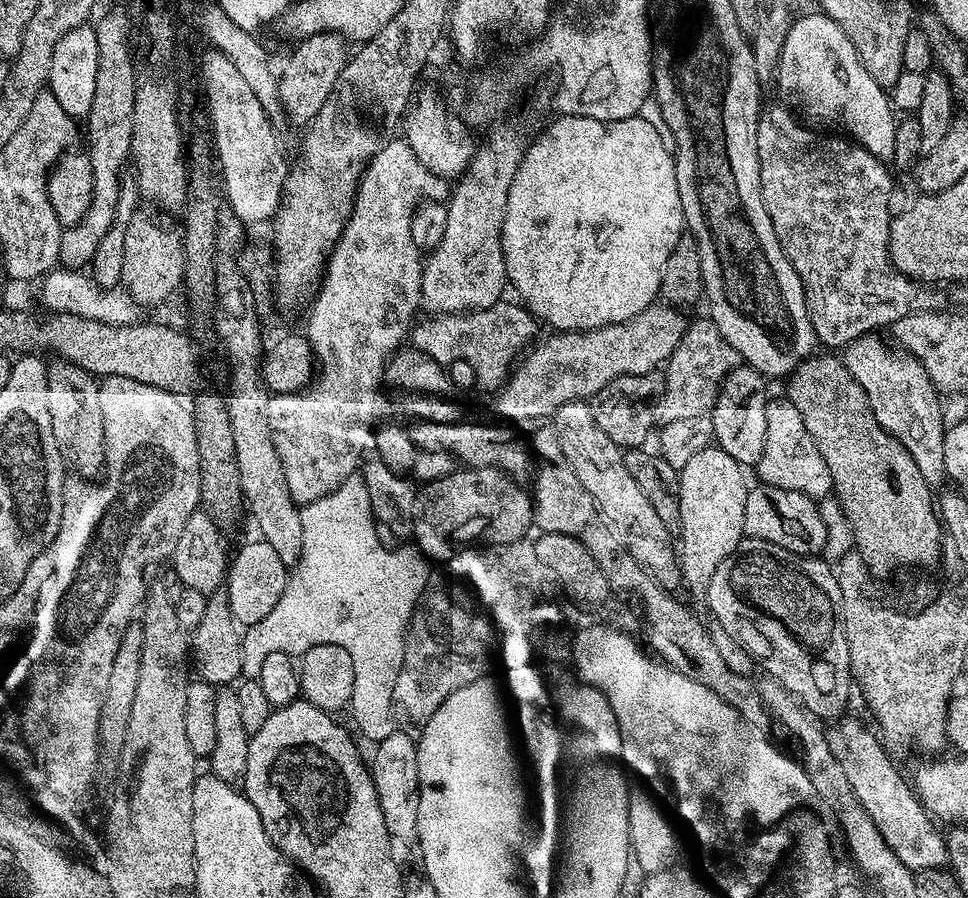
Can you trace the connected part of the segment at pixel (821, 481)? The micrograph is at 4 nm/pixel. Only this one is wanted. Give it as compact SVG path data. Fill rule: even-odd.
M787 398L769 399L766 406L766 446L762 446L762 458L755 464L759 483L778 486L782 490L798 490L813 498L824 498L832 492L832 475L826 458L818 454L810 430L802 422L802 414L794 410Z

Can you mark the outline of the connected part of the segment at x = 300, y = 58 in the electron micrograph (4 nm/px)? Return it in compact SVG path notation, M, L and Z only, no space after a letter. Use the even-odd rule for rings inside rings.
M334 32L307 36L295 45L296 49L289 54L284 69L279 69L281 100L293 125L308 125L316 117L318 110L322 110L326 98L330 98L334 82L338 82L338 74L342 74L342 66L350 55L349 49L344 49L344 44L346 45L345 37Z

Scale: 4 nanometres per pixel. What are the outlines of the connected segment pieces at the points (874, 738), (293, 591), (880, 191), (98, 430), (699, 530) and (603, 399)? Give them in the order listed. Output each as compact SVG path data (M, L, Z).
M844 718L833 723L826 732L830 750L834 758L838 758L838 766L842 766L854 794L858 794L858 802L862 802L866 814L874 818L878 834L882 834L886 846L898 854L898 862L911 868L913 873L927 868L944 868L948 863L945 833L936 829L937 821L924 809L913 785L904 781L903 774L892 761L895 759L884 747L879 735L871 727L863 728L862 725L859 719Z
M353 474L322 498L300 508L302 518L302 554L291 569L285 592L270 614L260 622L245 627L242 632L241 670L245 677L259 677L262 661L269 654L286 654L293 658L304 655L310 646L337 644L342 646L356 667L356 695L354 708L360 713L356 724L368 732L372 742L379 742L397 731L394 713L394 682L398 682L398 670L402 670L404 641L408 639L408 623L412 611L420 601L422 590L428 584L430 564L423 552L415 546L409 548L387 548L376 537L370 494L366 494L363 475Z
M775 102L763 109L758 122L758 130L756 131L756 149L758 150L758 166L760 167L760 189L762 190L762 198L766 210L770 214L770 222L774 222L774 234L778 234L778 242L782 246L782 250L786 254L786 258L794 266L794 270L798 274L798 278L804 287L804 297L806 298L806 306L813 317L820 316L836 316L836 328L817 327L816 339L821 345L824 344L825 349L840 350L845 346L857 340L859 336L867 336L875 333L876 328L884 328L887 326L895 326L899 320L912 316L915 312L938 312L945 307L944 296L939 287L931 284L925 284L919 280L911 280L906 274L899 272L892 265L892 257L888 255L888 235L890 234L890 226L892 225L893 213L888 212L888 203L892 200L892 176L888 173L889 165L883 160L879 160L874 154L870 154L870 150L866 150L857 144L851 138L845 138L843 135L827 136L824 132L815 132L793 109L785 106L783 103Z
M65 360L50 364L47 374L46 408L50 413L54 440L65 467L79 479L95 479L104 470L107 452L104 448L105 427L102 406L99 405L100 388L91 372L86 372Z
M714 444L700 449L678 472L676 493L679 498L679 522L678 535L682 544L678 548L678 572L689 594L698 602L703 603L708 597L709 584L713 580L718 566L730 556L744 539L744 523L746 494L749 483L743 474L743 467L734 458L727 455Z
M657 370L646 374L630 374L622 378L614 378L598 394L591 397L590 403L594 422L606 430L610 442L614 442L622 450L636 450L658 424L658 405L664 394L664 373Z

